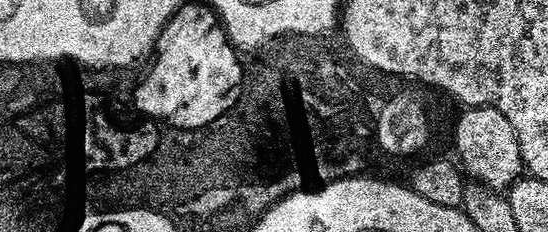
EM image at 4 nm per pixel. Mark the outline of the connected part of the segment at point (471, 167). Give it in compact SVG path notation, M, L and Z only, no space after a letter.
M466 107L465 112L456 117L452 143L455 148L457 146L458 157L456 156L456 159L460 167L476 183L485 184L488 188L508 190L522 175L523 165L519 154L519 138L511 122L507 122L507 118L499 114L499 110L487 107Z

